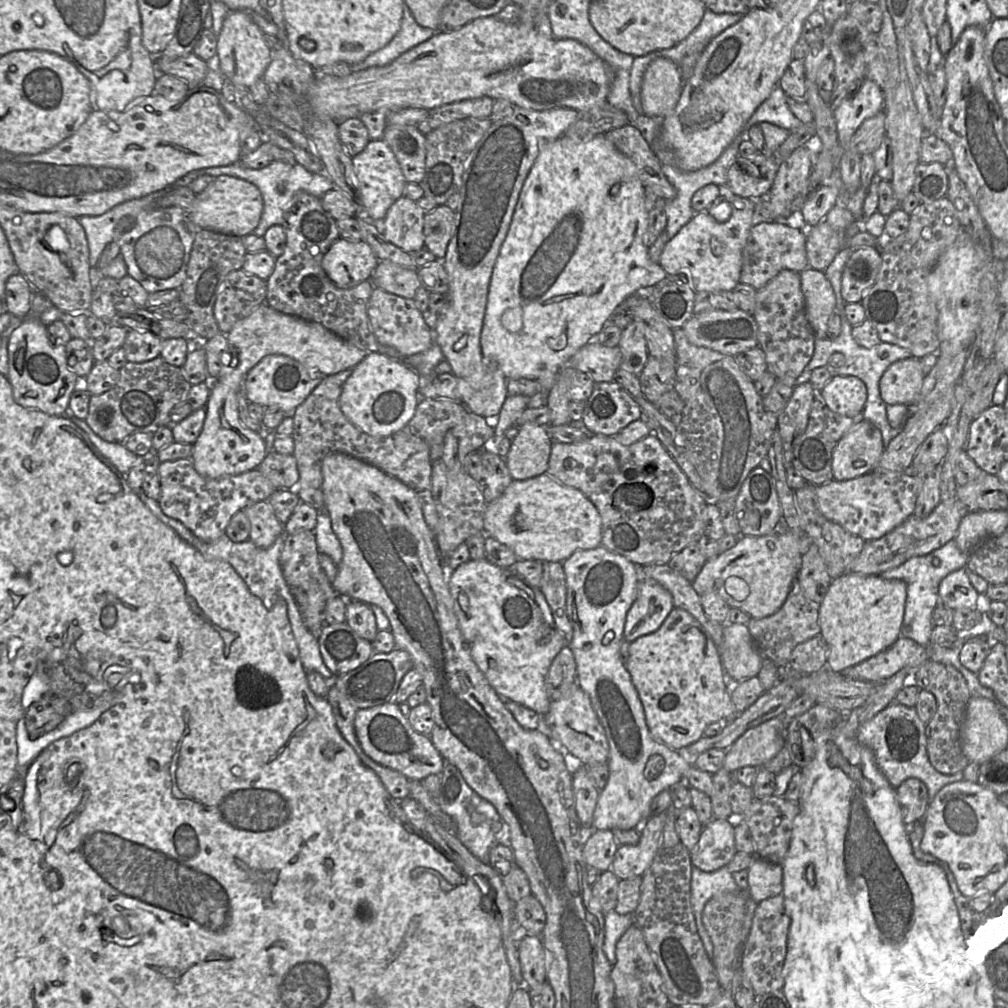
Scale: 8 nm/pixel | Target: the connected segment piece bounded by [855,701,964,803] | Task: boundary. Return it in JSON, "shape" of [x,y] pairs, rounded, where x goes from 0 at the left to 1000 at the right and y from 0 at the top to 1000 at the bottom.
{"shape":[[[887,695],[855,718],[848,731],[853,738],[865,745],[873,765],[887,783],[901,772],[912,773],[920,781],[923,797],[937,780],[956,775],[954,767],[935,768],[924,759],[919,742],[919,718],[913,714],[909,702]]]}

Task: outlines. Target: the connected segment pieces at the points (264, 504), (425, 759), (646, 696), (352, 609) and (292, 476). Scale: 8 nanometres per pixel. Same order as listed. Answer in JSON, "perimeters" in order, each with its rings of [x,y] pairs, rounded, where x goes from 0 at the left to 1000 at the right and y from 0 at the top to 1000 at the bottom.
{"perimeters":[[[[265,496],[254,498],[239,507],[248,517],[247,535],[256,543],[268,543],[282,527],[282,521],[276,516]]],[[[392,696],[355,703],[351,721],[353,731],[364,750],[379,760],[397,766],[406,774],[420,775],[439,764],[440,752],[431,741],[427,731],[412,725]]],[[[669,602],[651,626],[625,638],[621,663],[637,696],[645,728],[668,744],[680,748],[684,739],[698,730],[702,719],[731,708],[724,689],[727,675],[718,667],[712,642],[679,604]]],[[[338,590],[343,598],[343,618],[360,634],[368,638],[373,632],[375,622],[372,609],[367,600]]],[[[264,449],[256,466],[276,484],[293,485],[297,476],[295,458],[291,450]]]]}

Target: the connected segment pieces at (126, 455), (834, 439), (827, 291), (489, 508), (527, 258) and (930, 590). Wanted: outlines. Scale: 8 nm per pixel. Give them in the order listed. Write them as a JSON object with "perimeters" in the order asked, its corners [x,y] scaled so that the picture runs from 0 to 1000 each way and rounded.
{"perimeters":[[[[67,404],[63,412],[86,431],[91,440],[118,468],[121,470],[127,470],[137,453],[135,450],[128,447],[121,439],[109,439],[100,436],[83,417],[74,414]]],[[[811,393],[807,398],[802,422],[792,436],[788,445],[786,462],[802,480],[814,482],[826,476],[825,449],[832,437],[849,421],[857,416],[856,409],[842,415],[824,408],[816,397]]],[[[801,265],[794,271],[795,288],[799,296],[800,313],[809,334],[821,334],[821,317],[829,309],[829,295],[816,269]]],[[[539,469],[522,476],[508,476],[496,493],[482,499],[480,529],[508,545],[514,556],[559,558],[572,546],[596,542],[597,516],[590,501],[575,486]]],[[[594,133],[580,142],[571,142],[558,134],[541,143],[520,180],[505,228],[497,243],[486,276],[476,331],[480,367],[483,369],[497,367],[502,376],[522,375],[525,377],[533,377],[538,372],[555,370],[556,366],[563,362],[564,356],[605,318],[605,313],[612,304],[632,288],[647,285],[662,274],[655,262],[647,260],[644,256],[644,246],[638,240],[642,225],[640,188],[633,177],[630,164],[610,146],[600,133]]],[[[943,536],[920,551],[905,553],[895,561],[873,569],[876,574],[891,574],[900,580],[898,608],[893,632],[904,634],[914,641],[923,639],[923,631],[927,622],[926,608],[929,601],[933,599],[932,579],[943,567],[958,563],[960,556],[961,550],[953,547],[947,536]]]]}

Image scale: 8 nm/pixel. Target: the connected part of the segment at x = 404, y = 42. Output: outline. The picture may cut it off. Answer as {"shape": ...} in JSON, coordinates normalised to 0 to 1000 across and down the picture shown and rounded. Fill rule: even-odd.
{"shape":[[[401,4],[398,28],[391,38],[383,46],[367,54],[360,61],[346,63],[348,69],[353,71],[371,65],[385,64],[400,53],[422,42],[436,31],[416,25],[405,5]]]}

